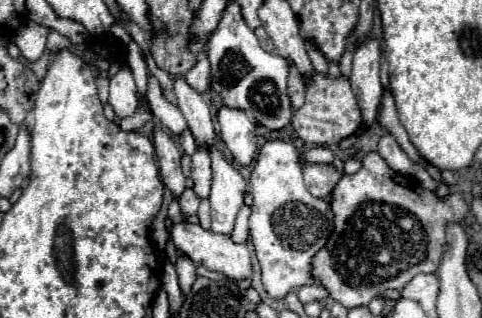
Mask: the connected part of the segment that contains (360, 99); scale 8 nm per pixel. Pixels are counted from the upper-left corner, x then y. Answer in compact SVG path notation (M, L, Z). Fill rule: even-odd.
M373 37L363 41L353 55L353 71L349 81L353 93L357 95L357 105L361 109L365 127L369 127L375 121L383 95L383 87L379 81L379 59L379 43Z

